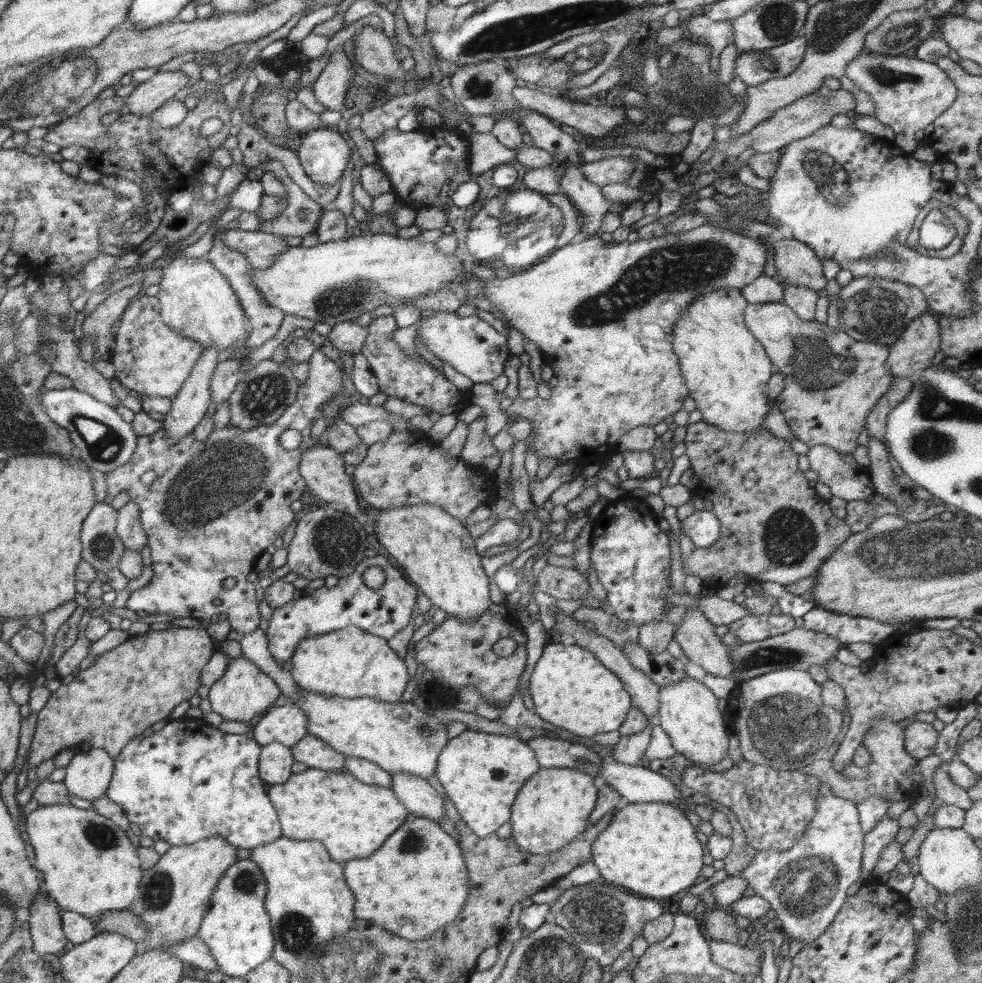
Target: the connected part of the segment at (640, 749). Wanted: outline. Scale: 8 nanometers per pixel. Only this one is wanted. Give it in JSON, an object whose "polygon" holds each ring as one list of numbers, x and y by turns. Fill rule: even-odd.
{"polygon":[[651,726,636,734,622,735,617,745,613,747,610,760,626,764,626,766,640,766,650,741]]}

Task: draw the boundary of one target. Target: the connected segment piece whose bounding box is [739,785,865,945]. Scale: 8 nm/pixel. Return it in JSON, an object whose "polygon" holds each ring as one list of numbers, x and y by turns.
{"polygon":[[820,785,815,813,811,816,805,833,794,841,789,849,756,850,754,858,739,875,745,878,756,895,766,900,776,912,778,927,787,940,796,938,805,945,818,938,832,924,846,901,848,888,861,878,864,835,857,805,851,800,839,797,828,785]]}

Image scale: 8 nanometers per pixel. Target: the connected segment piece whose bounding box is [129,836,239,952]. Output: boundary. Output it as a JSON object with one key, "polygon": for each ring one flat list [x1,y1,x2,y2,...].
{"polygon":[[211,836,192,844,171,846,155,865,143,872,144,876,138,885,138,894,134,896,134,904,129,908,147,926,145,939,138,942,138,952,165,950,167,942,181,942,197,934,207,906,210,906,210,896,214,892,215,884,218,884,223,872,238,861,236,858,238,849,234,848,223,836]]}

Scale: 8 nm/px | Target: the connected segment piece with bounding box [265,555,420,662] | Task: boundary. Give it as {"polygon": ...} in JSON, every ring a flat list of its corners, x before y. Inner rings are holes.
{"polygon":[[383,555,364,557,362,562,357,564,355,571,351,572,350,576,341,578,336,586,328,588,324,585,310,593,304,591,298,600,293,598,273,609,268,631,265,632,268,650,277,661,288,661,294,656,294,650,302,638,348,627,360,628,388,642,409,624,419,594,419,589,405,580,402,573],[371,566,379,566,385,572,384,584,377,590,368,588,362,578,362,573]]}

